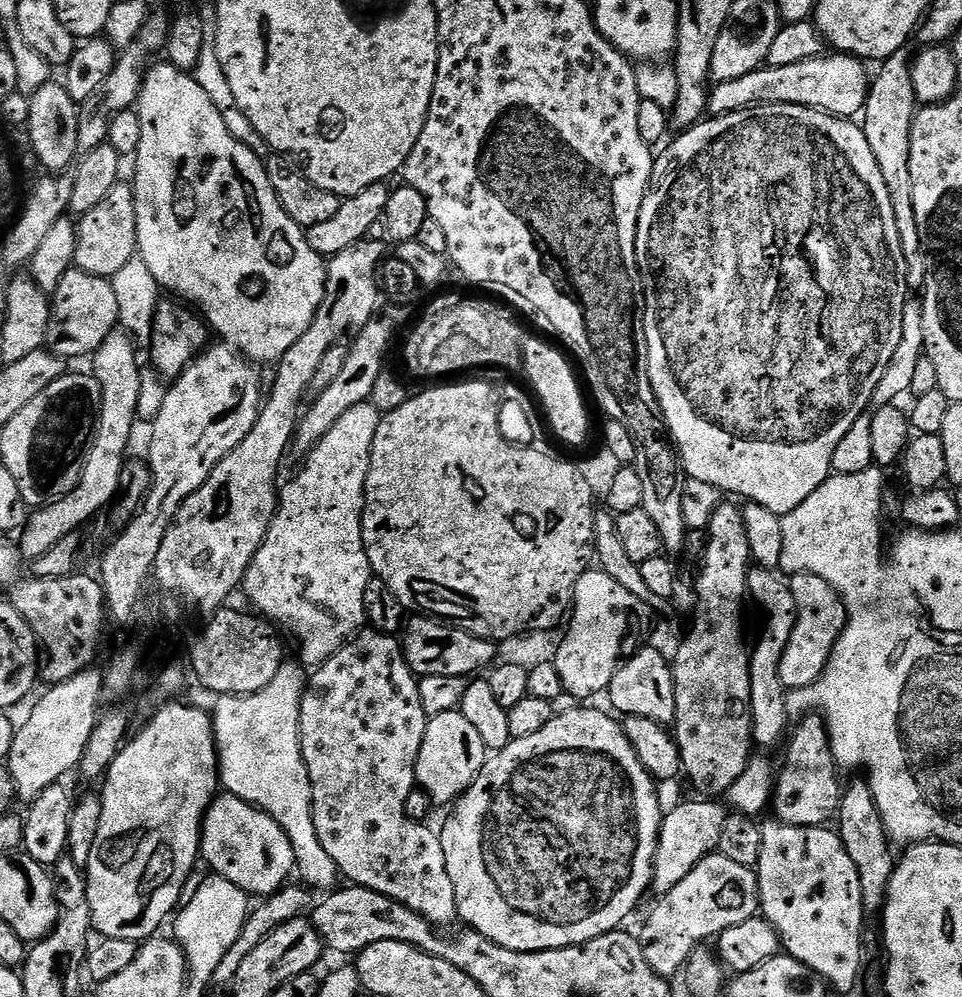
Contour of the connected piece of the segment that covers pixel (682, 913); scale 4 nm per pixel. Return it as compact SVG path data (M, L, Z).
M713 854L698 862L698 866L694 866L694 870L690 870L690 874L686 874L686 878L682 878L682 882L674 886L674 890L670 890L655 902L657 904L653 906L644 929L638 932L638 939L650 970L654 970L654 974L659 976L672 978L679 968L681 971L687 965L692 953L708 942L704 940L715 941L726 930L730 930L730 926L738 926L738 922L746 922L751 916L757 915L760 907L760 891L753 869L738 866L738 862L730 862L730 858Z

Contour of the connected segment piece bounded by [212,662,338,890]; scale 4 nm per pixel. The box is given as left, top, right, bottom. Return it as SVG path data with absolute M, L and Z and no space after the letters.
M286 662L274 674L274 682L253 696L221 696L215 702L212 730L216 733L218 771L223 791L242 802L261 808L290 838L296 855L298 876L309 889L337 887L334 858L322 850L314 830L310 774L300 749L300 703L306 687L306 672Z

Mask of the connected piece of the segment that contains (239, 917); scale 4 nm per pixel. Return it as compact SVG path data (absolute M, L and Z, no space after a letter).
M211 879L202 881L197 886L196 893L183 901L182 907L174 916L174 921L176 920L174 939L184 951L188 971L192 974L196 972L211 974L214 970L218 970L226 950L230 950L230 946L234 946L234 942L238 939L238 934L242 934L242 926L250 911L248 893L234 886L234 882L229 880Z

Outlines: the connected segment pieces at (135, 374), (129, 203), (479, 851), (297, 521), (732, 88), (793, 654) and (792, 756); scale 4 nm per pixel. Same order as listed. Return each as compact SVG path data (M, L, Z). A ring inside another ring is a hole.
M113 334L91 357L91 375L100 387L100 415L96 434L84 459L84 469L78 486L70 494L58 498L44 508L37 508L28 517L27 524L19 533L18 547L25 561L42 558L62 538L79 533L83 524L88 524L100 511L115 501L121 486L122 470L126 463L124 451L132 440L132 427L136 424L136 407L140 404L140 364L136 361L137 345L127 335Z
M118 182L110 186L106 198L94 206L76 224L75 267L86 274L112 278L126 262L137 256L138 218L134 214L134 188L131 183Z
M576 706L580 708L572 708L569 712L553 715L550 722L546 722L546 726L542 726L542 730L538 730L535 734L530 734L530 738L518 738L510 741L501 752L489 755L484 761L484 769L478 774L478 778L469 786L468 791L456 801L452 812L448 816L448 821L444 824L444 829L438 832L440 841L442 842L442 854L446 854L446 870L450 874L450 882L454 882L454 894L456 895L456 911L461 921L465 920L467 927L471 931L485 936L493 940L500 948L509 948L510 950L518 950L519 952L541 952L542 950L554 950L555 948L565 948L566 946L574 946L575 944L585 944L594 938L598 938L607 932L615 932L621 927L620 924L636 907L640 904L640 899L644 895L649 895L652 887L652 867L654 866L654 854L658 846L658 838L660 837L660 824L664 820L664 812L660 808L660 800L656 797L657 781L652 779L647 770L642 766L642 762L638 762L638 754L634 754L634 746L630 746L630 740L626 738L623 723L619 719L611 720L604 712L599 712L596 708L584 708L588 706Z
M365 402L354 406L354 410L346 410L346 414L334 422L330 434L326 434L316 449L308 453L303 461L304 469L285 488L283 485L279 489L270 530L244 575L242 592L248 595L249 602L257 608L253 609L263 619L275 622L285 633L288 631L296 639L296 644L300 647L300 660L308 670L319 668L366 624L366 586L374 577L362 542L362 514L374 434L378 434L382 419L382 412L374 405L375 403Z
M831 54L823 58L794 62L794 66L761 66L734 81L715 85L708 93L707 115L725 116L762 104L793 104L818 108L830 116L852 118L864 111L866 95L865 65L855 56ZM864 67L864 68L863 68Z
M803 572L791 577L790 587L792 589L792 597L796 603L796 624L792 628L790 642L786 642L786 650L782 654L782 662L780 663L780 677L785 689L788 690L809 688L819 678L828 664L830 654L834 650L842 630L848 624L848 611L844 605L844 600L832 589L830 582L822 582L822 578L818 578L809 572Z
M809 714L797 724L800 725L791 729L787 741L788 753L784 756L784 765L781 768L779 765L770 803L776 811L773 812L775 819L781 824L789 824L792 828L818 828L827 825L839 810L842 780L840 784L836 777L836 759L832 756L828 727L824 724L823 716Z

